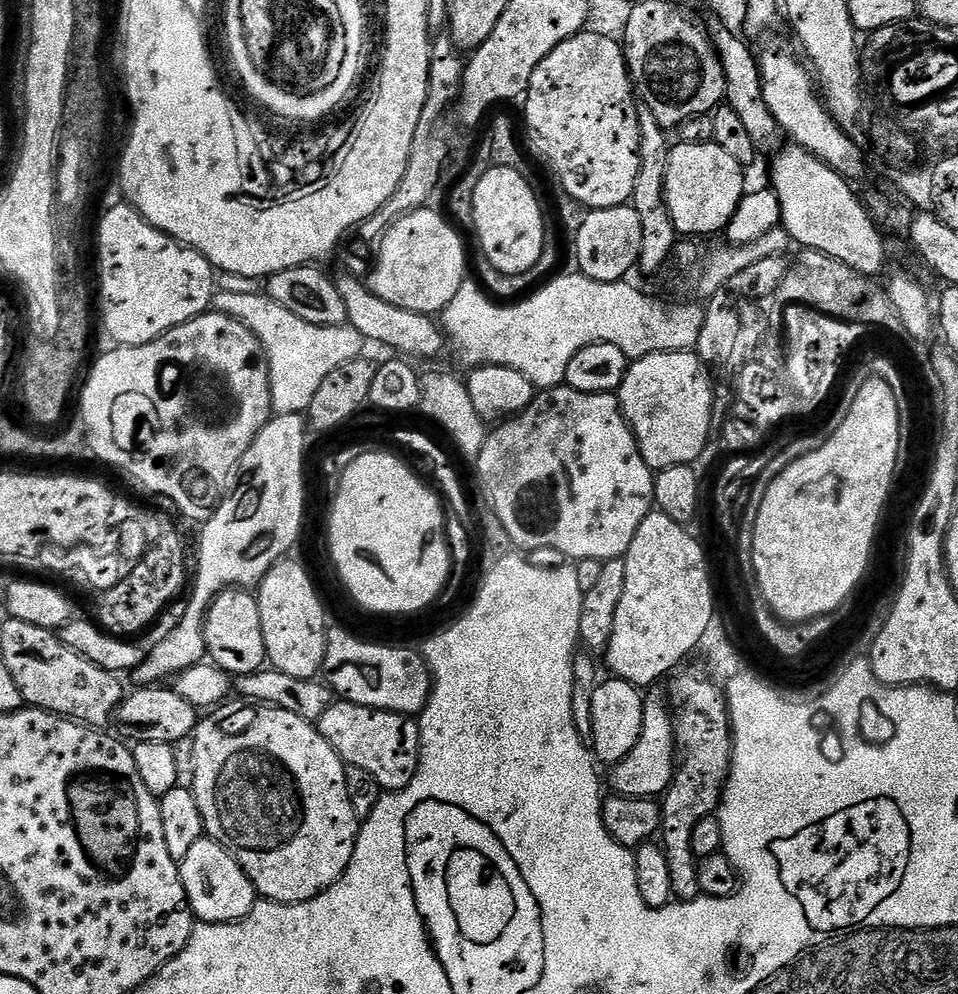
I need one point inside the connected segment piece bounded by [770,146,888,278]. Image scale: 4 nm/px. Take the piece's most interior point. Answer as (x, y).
(819, 209)

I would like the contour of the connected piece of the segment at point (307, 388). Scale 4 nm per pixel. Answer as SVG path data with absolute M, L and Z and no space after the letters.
M220 292L212 298L212 308L242 322L258 338L268 361L270 398L277 416L304 414L311 399L328 375L362 356L366 341L349 323L342 326L314 326L302 322L298 314L290 314L267 296L256 292Z

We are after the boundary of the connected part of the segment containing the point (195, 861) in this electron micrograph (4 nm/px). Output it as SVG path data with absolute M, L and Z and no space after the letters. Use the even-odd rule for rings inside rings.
M211 838L199 840L190 849L190 854L186 854L186 858L179 861L179 865L180 877L188 895L188 905L191 906L193 917L197 921L206 924L232 924L235 920L246 918L246 914L250 914L250 910L255 906L258 899L256 888L242 870L240 863L217 840Z

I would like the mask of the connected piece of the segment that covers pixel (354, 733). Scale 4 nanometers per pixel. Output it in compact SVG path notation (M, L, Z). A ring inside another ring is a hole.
M337 699L328 707L326 714L322 714L318 727L322 738L330 742L330 746L338 753L345 765L353 764L358 766L358 770L366 770L366 774L374 777L385 793L401 792L406 786L410 786L420 761L420 726L413 717L358 706L348 700Z

